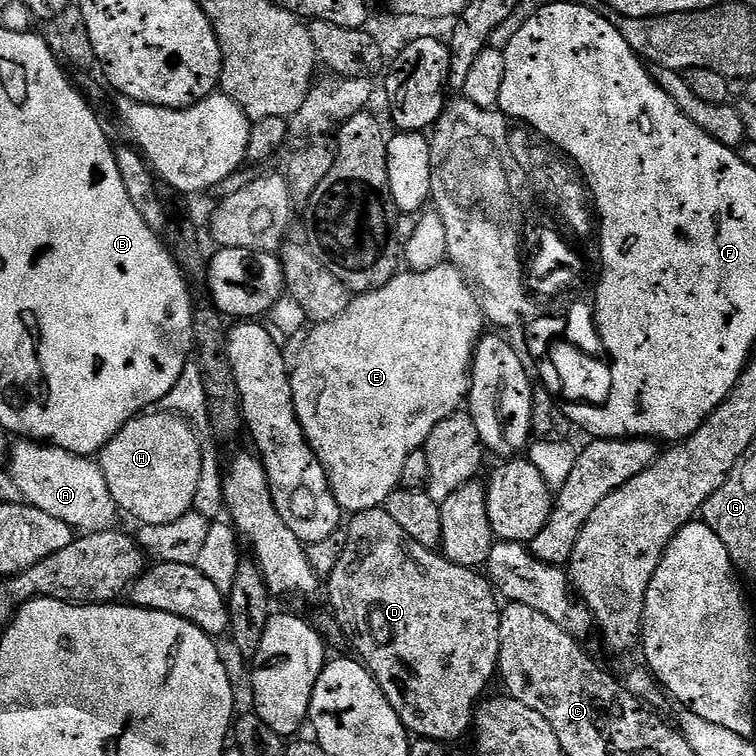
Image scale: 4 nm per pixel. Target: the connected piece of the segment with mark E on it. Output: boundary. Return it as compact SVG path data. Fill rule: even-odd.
M443 262L425 272L413 270L397 272L393 280L386 282L386 286L373 292L359 293L352 299L350 306L346 306L346 310L342 310L342 314L338 314L338 318L325 324L316 324L313 332L307 333L306 350L290 372L294 410L298 414L298 422L306 434L314 454L328 471L328 481L334 498L345 513L355 514L387 505L390 494L400 487L402 465L406 462L406 454L414 454L414 450L423 448L424 443L430 438L434 426L438 426L438 422L450 418L465 403L472 370L472 357L476 354L476 346L480 343L485 328L486 321L473 285L455 264Z

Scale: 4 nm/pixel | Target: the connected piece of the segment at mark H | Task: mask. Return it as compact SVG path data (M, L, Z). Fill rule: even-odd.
M152 410L139 418L131 420L112 441L98 453L98 463L102 474L106 474L106 484L114 498L117 509L128 516L133 516L141 525L174 522L187 512L193 511L195 491L199 486L199 476L203 470L204 448L201 437L188 420L174 412Z

